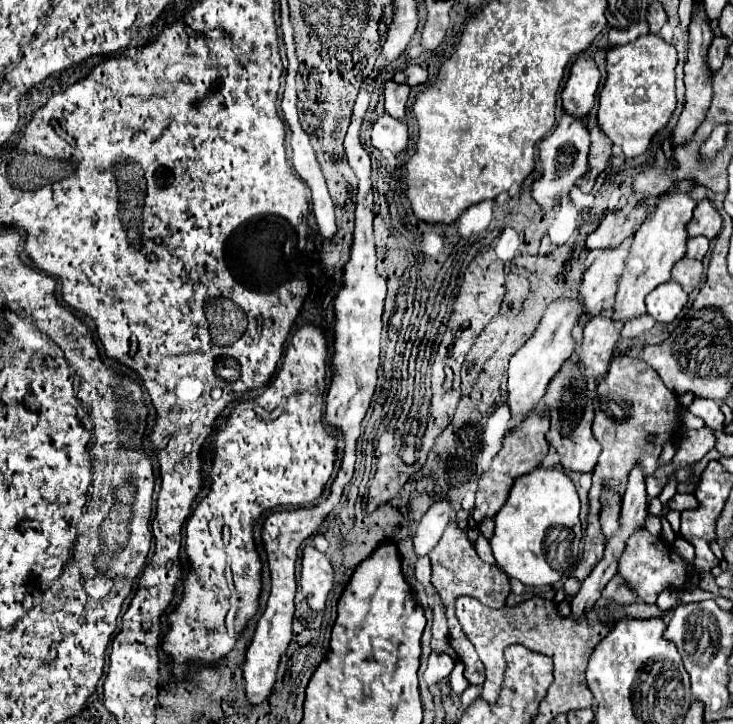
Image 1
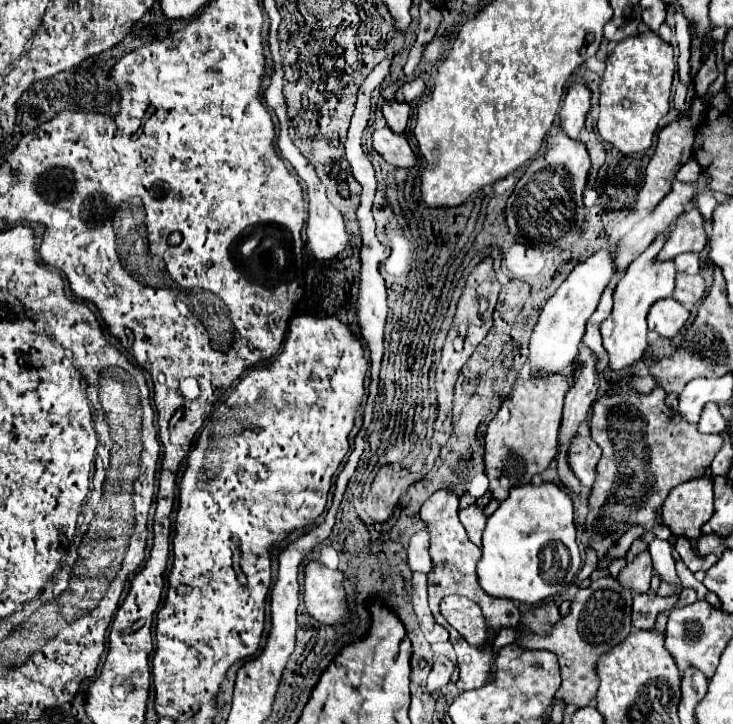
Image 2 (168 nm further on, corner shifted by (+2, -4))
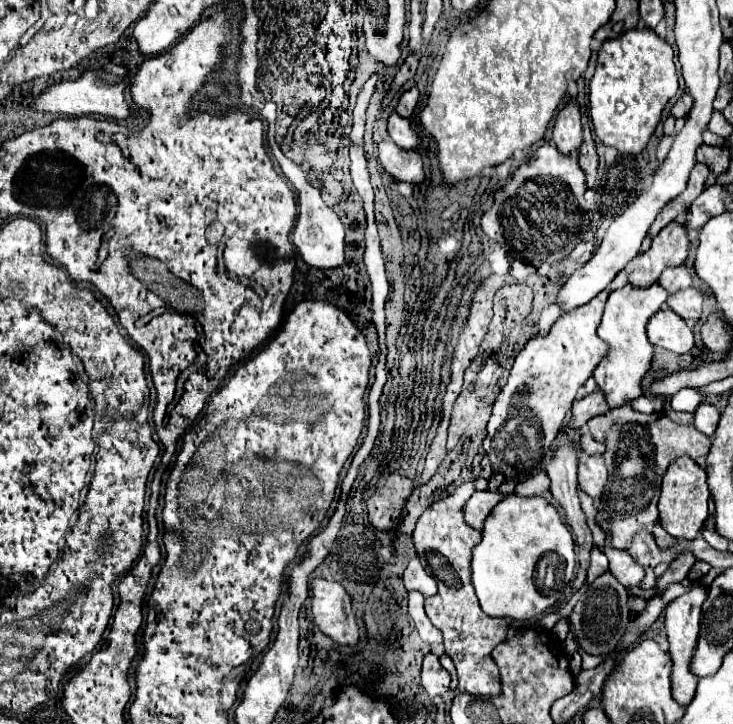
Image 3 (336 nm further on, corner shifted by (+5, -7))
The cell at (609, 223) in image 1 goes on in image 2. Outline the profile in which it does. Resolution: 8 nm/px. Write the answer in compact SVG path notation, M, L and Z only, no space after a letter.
M699 97L691 99L691 105L693 107L693 115L691 117L681 117L679 121L673 121L671 125L667 125L665 129L661 129L659 133L659 139L657 139L657 149L655 149L655 155L651 157L651 163L647 167L647 179L645 179L645 185L639 193L639 199L637 199L637 209L653 209L669 191L671 191L671 183L679 171L679 167L691 157L691 147L693 147L693 139L695 139L695 127L699 123L697 115L705 115L705 105Z

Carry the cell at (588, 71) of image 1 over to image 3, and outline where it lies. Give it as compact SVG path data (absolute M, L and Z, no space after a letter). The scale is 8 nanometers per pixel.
M570 100L566 102L554 122L554 134L552 140L556 142L560 152L574 152L580 148L582 142L582 124L580 124L580 106L578 102Z

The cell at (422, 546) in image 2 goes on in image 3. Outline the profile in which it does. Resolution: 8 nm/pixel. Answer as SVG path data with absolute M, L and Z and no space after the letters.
M414 556L408 564L408 568L404 570L404 586L406 586L406 590L418 590L424 596L436 594L436 580L424 570L418 556Z

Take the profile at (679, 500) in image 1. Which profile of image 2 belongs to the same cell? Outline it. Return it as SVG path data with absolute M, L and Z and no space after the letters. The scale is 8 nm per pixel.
M701 475L679 483L661 505L663 525L671 529L673 535L683 535L697 539L701 527L713 515L713 477Z

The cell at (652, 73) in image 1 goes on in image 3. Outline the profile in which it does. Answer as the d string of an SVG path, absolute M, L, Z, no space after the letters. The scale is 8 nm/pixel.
M636 28L628 30L628 34L622 34L620 38L606 40L598 56L594 78L590 80L590 118L596 136L602 140L604 146L612 146L622 154L640 154L646 148L650 136L654 134L664 106L676 92L678 76L672 62L672 48L654 30Z

